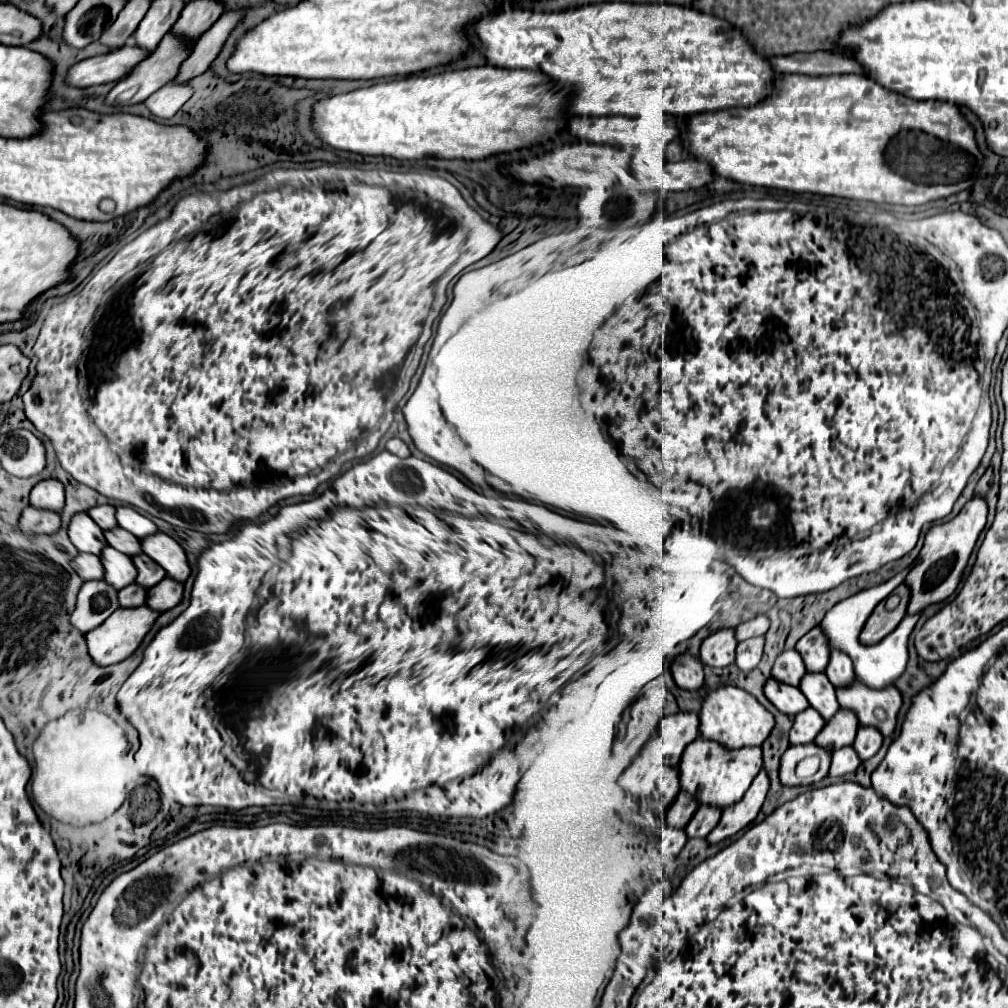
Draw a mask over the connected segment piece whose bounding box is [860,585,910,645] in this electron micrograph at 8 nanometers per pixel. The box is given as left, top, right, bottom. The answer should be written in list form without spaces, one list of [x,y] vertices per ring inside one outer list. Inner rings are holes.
[[[900,585],[900,587],[896,589],[896,593],[900,595],[900,605],[898,605],[894,611],[886,611],[886,609],[884,609],[884,603],[880,603],[880,605],[872,611],[870,619],[866,621],[866,625],[864,625],[862,633],[860,633],[860,643],[862,643],[862,645],[876,645],[876,643],[880,643],[880,641],[882,641],[886,635],[890,635],[890,633],[898,627],[898,623],[904,619],[904,615],[906,615],[906,605],[908,605],[908,599],[910,599],[910,589],[908,589],[906,585]]]

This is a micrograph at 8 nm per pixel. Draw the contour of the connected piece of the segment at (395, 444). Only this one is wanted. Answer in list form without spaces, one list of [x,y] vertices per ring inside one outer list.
[[[390,439],[388,443],[386,443],[386,449],[390,451],[390,453],[394,453],[394,455],[398,455],[398,457],[408,457],[410,455],[410,449],[408,449],[408,445],[402,441],[402,439]]]

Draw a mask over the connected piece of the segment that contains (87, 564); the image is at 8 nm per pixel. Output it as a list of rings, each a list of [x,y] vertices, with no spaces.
[[[80,553],[76,559],[72,559],[72,569],[84,581],[92,581],[92,579],[102,579],[104,577],[104,571],[100,567],[100,557],[98,555]]]

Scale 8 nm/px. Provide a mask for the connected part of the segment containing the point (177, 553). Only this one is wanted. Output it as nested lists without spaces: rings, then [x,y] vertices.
[[[154,533],[144,539],[140,539],[142,553],[148,555],[152,561],[156,561],[168,577],[172,577],[178,583],[184,583],[190,575],[190,567],[186,561],[186,555],[182,547],[164,533]]]

